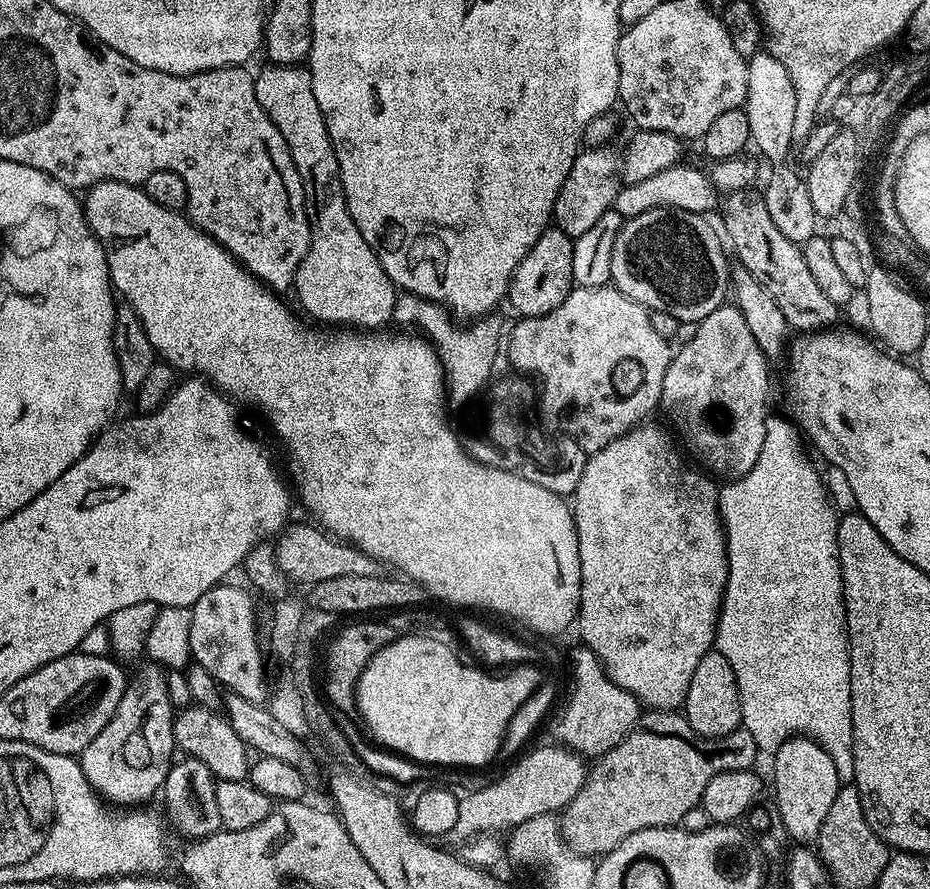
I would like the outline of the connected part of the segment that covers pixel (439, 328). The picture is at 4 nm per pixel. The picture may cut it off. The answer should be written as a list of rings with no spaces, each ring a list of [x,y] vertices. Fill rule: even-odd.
[[[400,292],[396,296],[392,320],[402,326],[412,327],[412,330],[420,331],[429,340],[444,367],[445,389],[449,403],[466,406],[488,386],[493,377],[495,355],[502,350],[504,334],[498,317],[499,315],[489,314],[460,330],[454,327],[455,321],[451,312],[444,305],[409,292]]]

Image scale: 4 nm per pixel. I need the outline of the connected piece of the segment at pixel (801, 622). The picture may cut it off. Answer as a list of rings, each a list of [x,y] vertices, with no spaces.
[[[769,418],[766,422],[766,438],[762,438],[762,454],[758,462],[750,466],[745,476],[733,479],[720,488],[720,523],[724,526],[724,541],[728,551],[728,577],[724,586],[724,597],[720,603],[720,616],[716,628],[748,628],[746,648],[738,648],[734,678],[738,682],[740,695],[740,719],[742,726],[754,734],[757,749],[775,750],[782,746],[791,736],[809,736],[816,740],[830,758],[834,758],[834,770],[842,782],[855,781],[854,774],[854,726],[852,725],[852,699],[850,698],[850,650],[848,649],[848,623],[844,613],[844,583],[840,573],[840,551],[836,541],[838,512],[832,509],[828,501],[828,492],[820,481],[814,465],[808,461],[804,448],[800,445],[801,433],[791,419],[776,420]]]

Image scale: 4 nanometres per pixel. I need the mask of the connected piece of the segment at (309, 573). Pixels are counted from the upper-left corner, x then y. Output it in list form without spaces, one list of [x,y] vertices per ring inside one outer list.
[[[289,523],[284,531],[275,537],[276,561],[289,581],[297,580],[304,586],[324,582],[339,575],[357,575],[359,577],[379,576],[382,572],[380,561],[352,547],[347,542],[333,538],[327,531],[321,530],[315,523]]]

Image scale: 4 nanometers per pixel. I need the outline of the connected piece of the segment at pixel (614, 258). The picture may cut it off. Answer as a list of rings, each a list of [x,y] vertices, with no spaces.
[[[678,208],[650,209],[632,219],[625,219],[614,242],[614,254],[610,254],[611,287],[641,304],[649,313],[665,311],[681,322],[705,320],[725,303],[730,292],[730,260],[724,257],[725,245],[717,225],[715,228],[708,219],[707,215]]]

